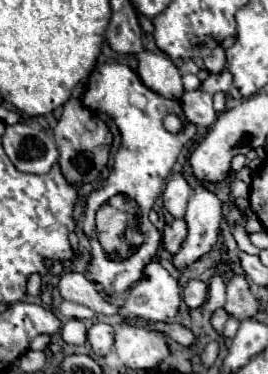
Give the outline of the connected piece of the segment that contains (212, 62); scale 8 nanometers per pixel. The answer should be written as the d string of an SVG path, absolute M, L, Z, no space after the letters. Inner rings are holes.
M217 46L207 58L205 58L205 68L211 72L211 74L219 74L223 68L225 68L225 50L221 46Z

